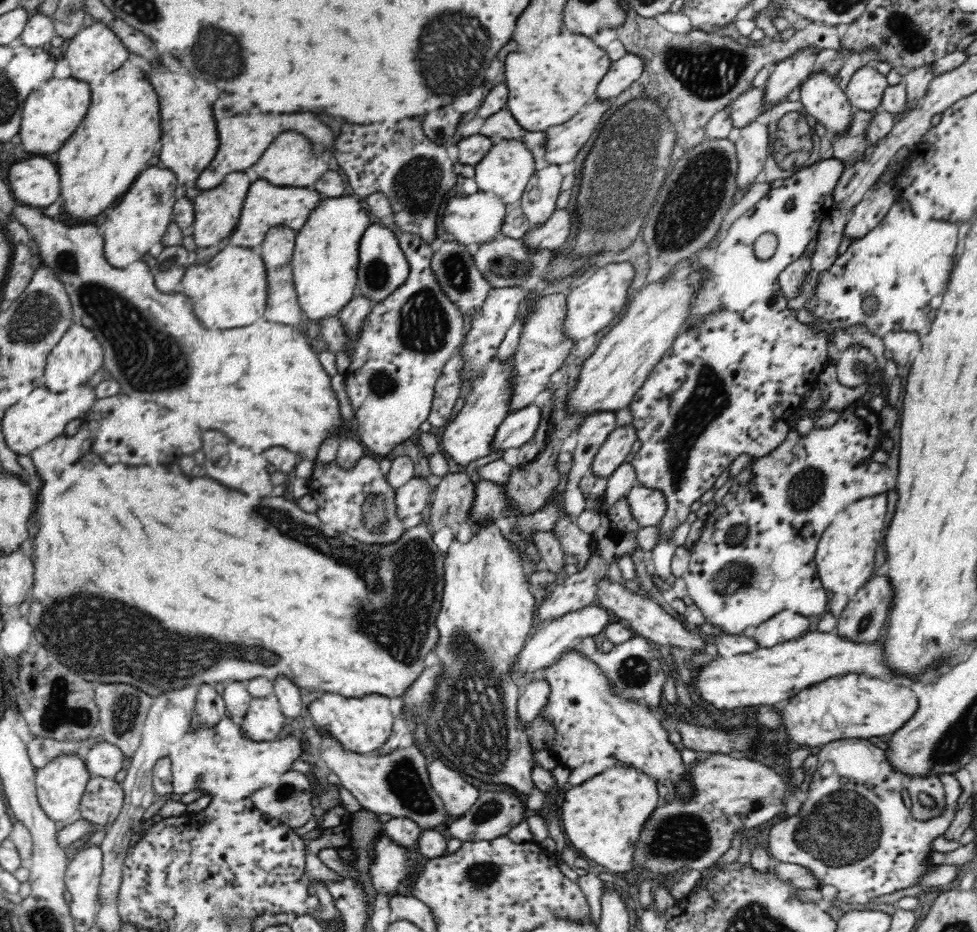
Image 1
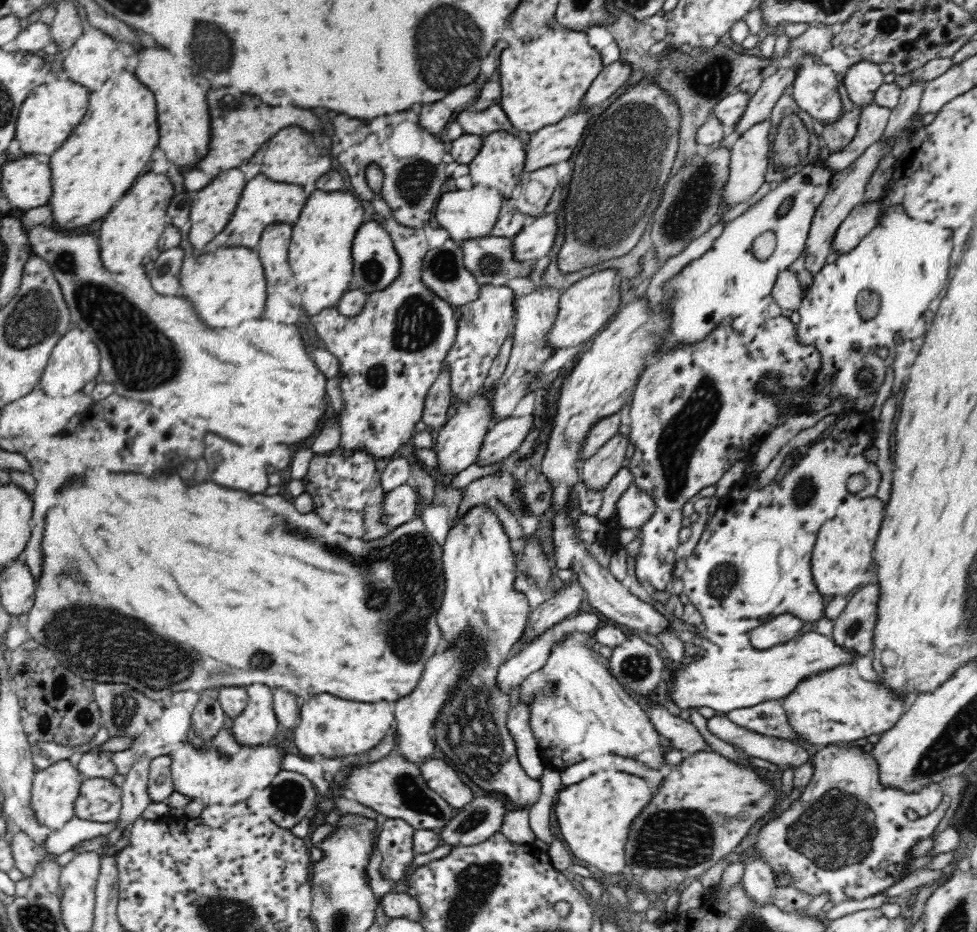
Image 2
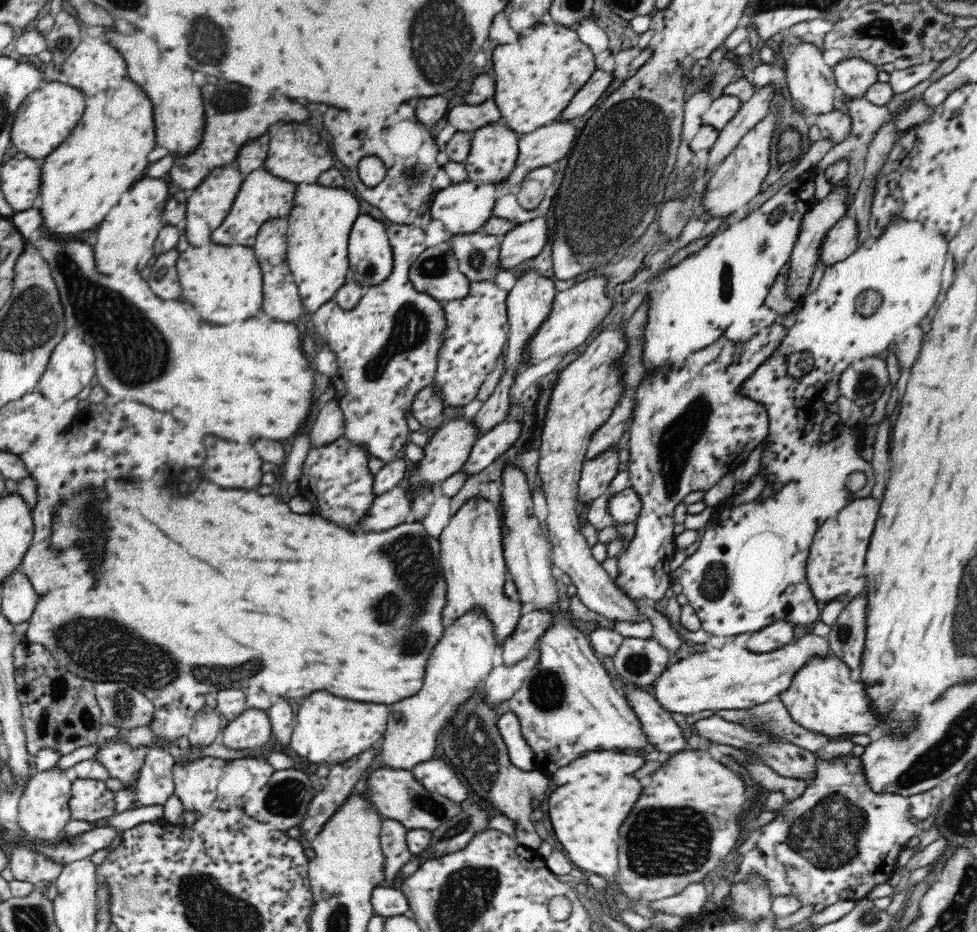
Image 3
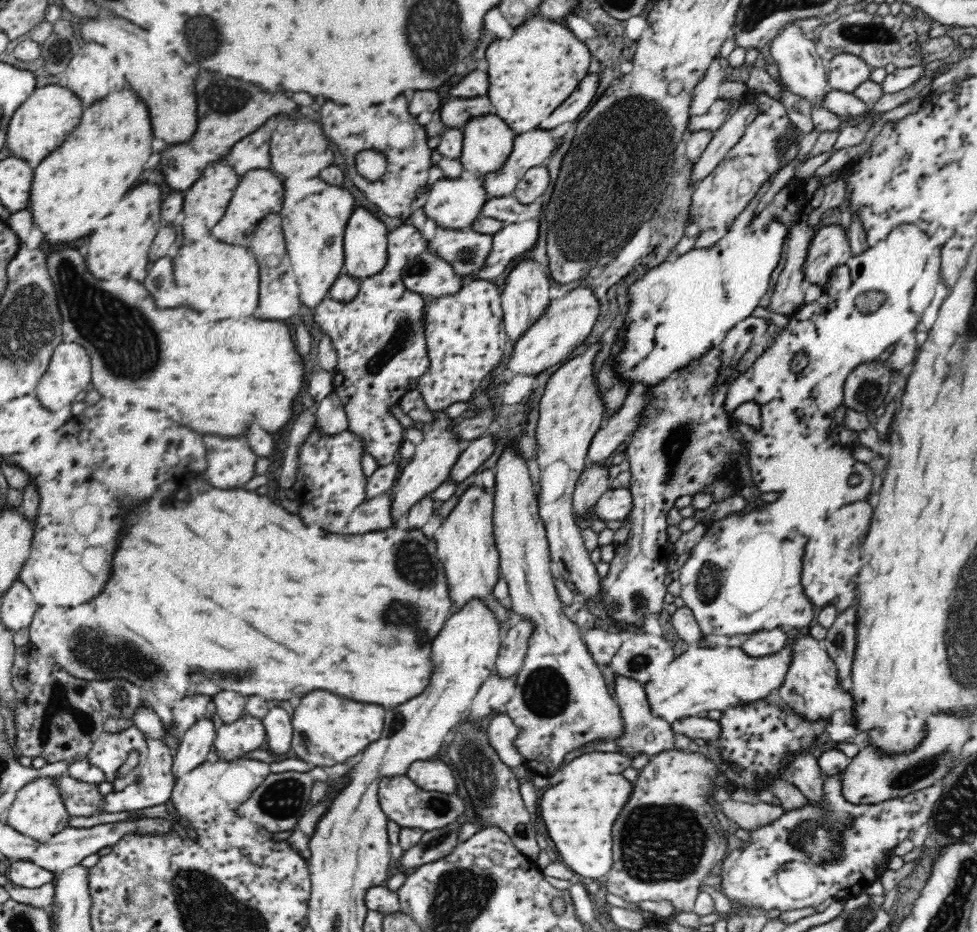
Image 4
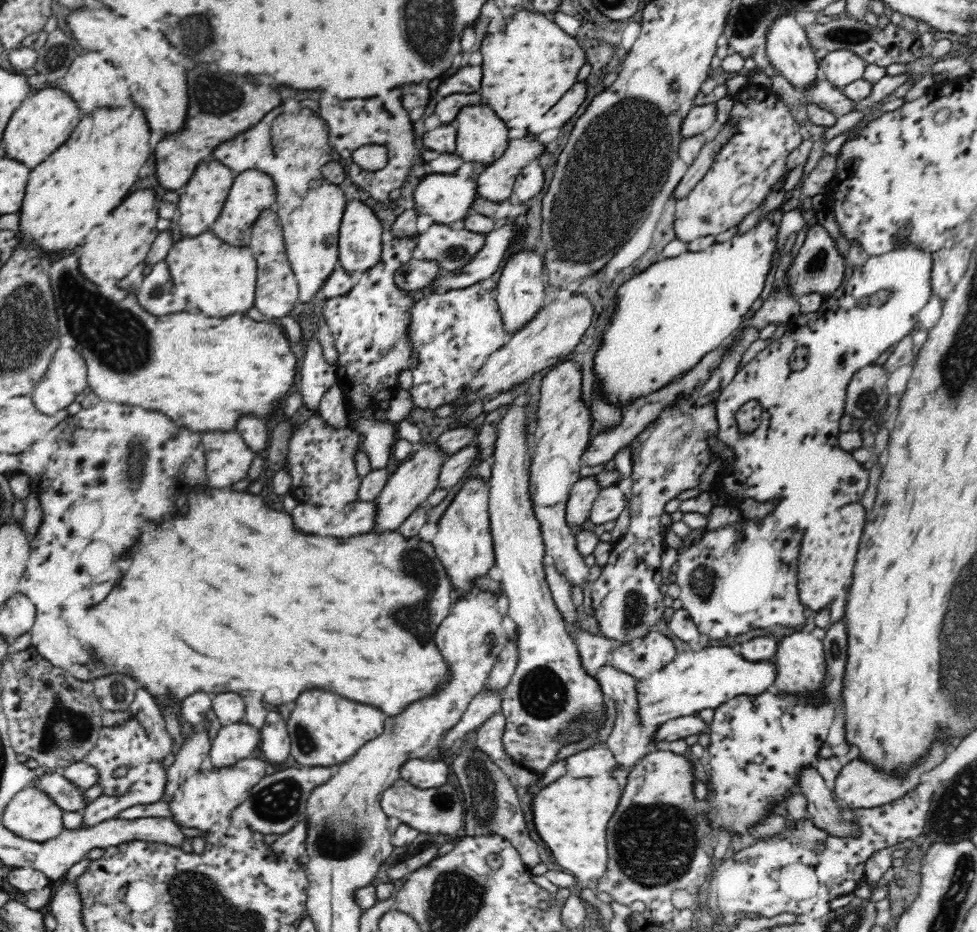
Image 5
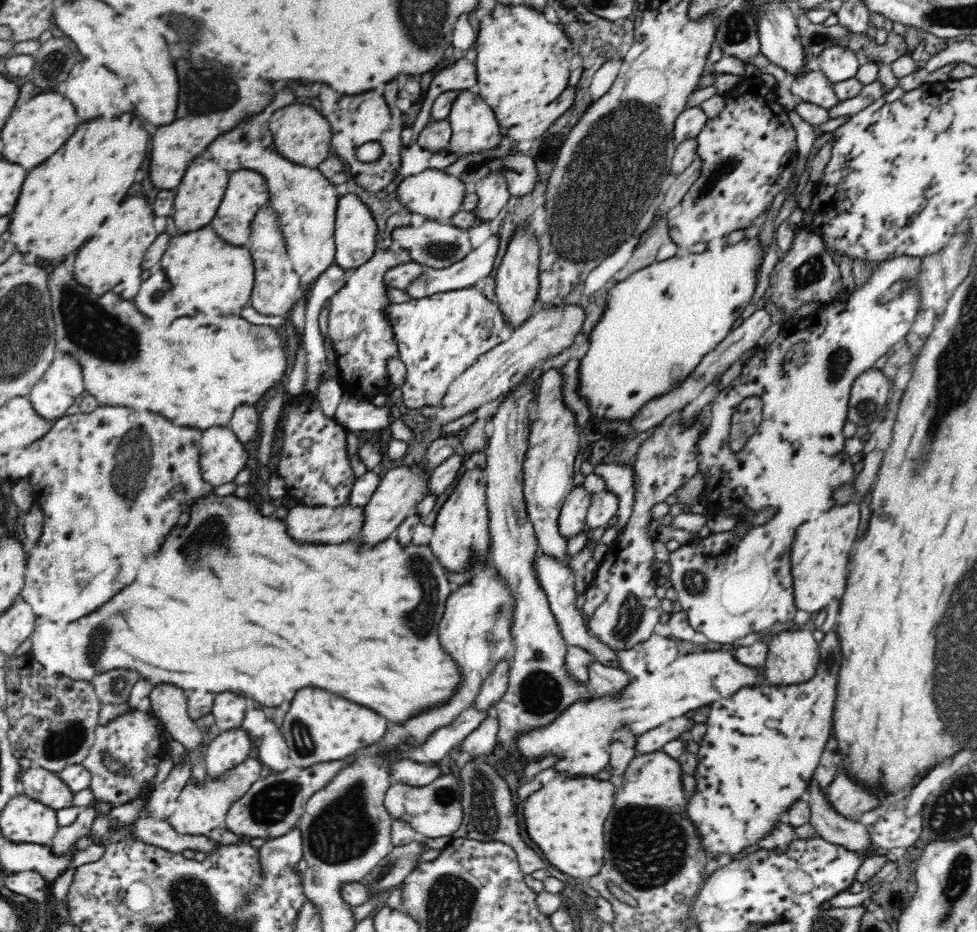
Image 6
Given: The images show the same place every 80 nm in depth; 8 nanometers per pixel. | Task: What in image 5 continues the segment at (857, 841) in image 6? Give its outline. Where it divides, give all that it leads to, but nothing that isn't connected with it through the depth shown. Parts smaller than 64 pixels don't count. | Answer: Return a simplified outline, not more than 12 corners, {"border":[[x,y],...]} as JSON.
{"border":[[815,767],[801,770],[794,793],[807,798],[814,827],[836,838],[857,839],[859,824],[846,820]]}

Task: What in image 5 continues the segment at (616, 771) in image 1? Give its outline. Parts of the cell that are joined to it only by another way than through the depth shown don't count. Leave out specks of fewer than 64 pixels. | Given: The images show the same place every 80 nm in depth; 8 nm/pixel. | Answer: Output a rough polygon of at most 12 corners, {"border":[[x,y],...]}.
{"border":[[561,777],[533,796],[555,862],[592,884],[606,872],[614,778]]}

